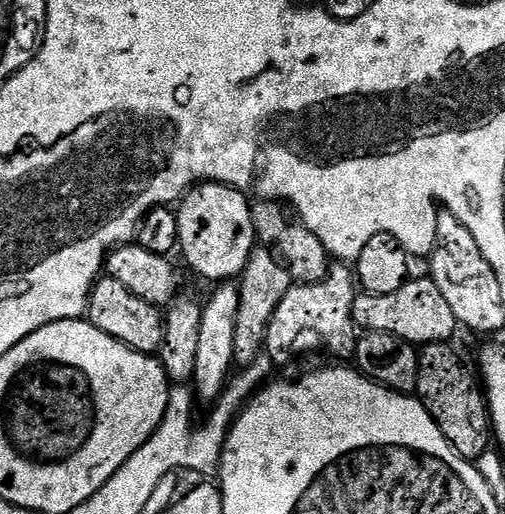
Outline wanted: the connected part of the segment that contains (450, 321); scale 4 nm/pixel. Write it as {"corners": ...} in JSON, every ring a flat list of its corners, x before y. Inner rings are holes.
{"corners":[[431,278,424,279,406,280,405,285,395,294,373,296,370,292,362,291,353,303,354,324,365,332,395,334,414,346,452,341,452,336,459,332,459,325,451,305,443,299,443,293]]}

